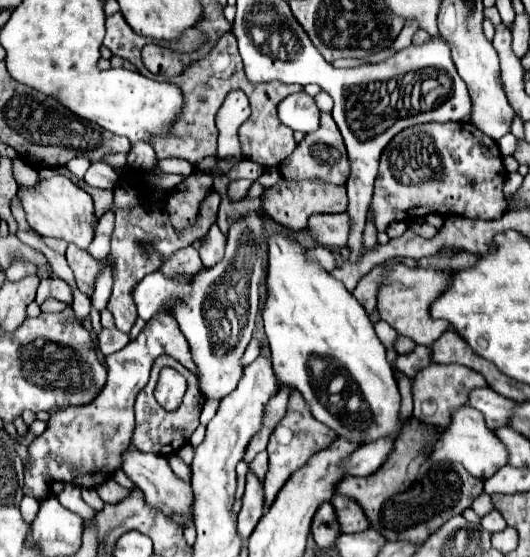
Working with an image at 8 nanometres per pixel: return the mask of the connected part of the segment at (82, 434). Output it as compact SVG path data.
M161 309L161 313L153 315L137 339L133 339L121 351L105 359L107 383L91 403L79 407L63 407L51 413L47 431L29 445L29 467L25 469L25 485L23 485L25 495L33 495L39 501L49 497L51 493L49 481L65 481L77 487L93 489L103 481L111 479L113 471L119 469L121 465L123 451L129 449L129 439L135 423L133 417L135 397L147 385L153 361L163 353L175 357L191 373L199 375L197 365L191 357L189 343L181 333L173 313L167 309Z

